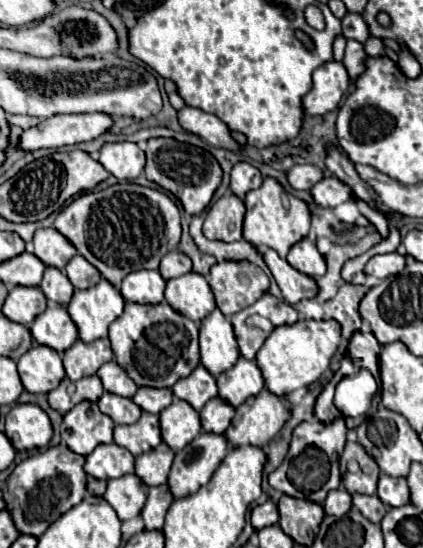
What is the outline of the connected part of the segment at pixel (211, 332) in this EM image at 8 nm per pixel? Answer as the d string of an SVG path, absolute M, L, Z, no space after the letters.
M214 309L200 321L200 355L202 365L214 377L228 371L240 357L232 323L224 317L224 313L220 313L220 309Z

